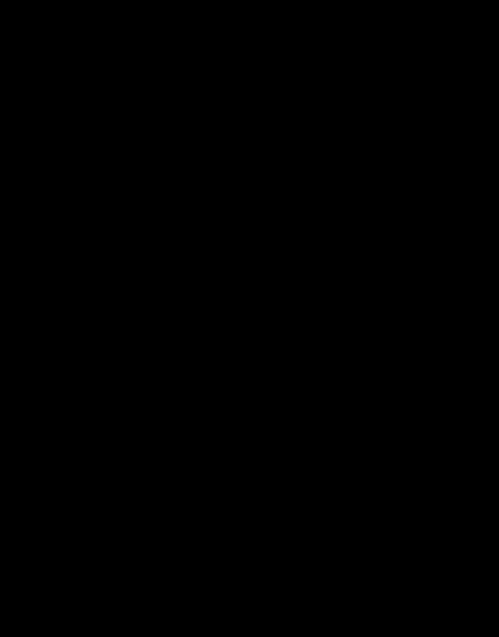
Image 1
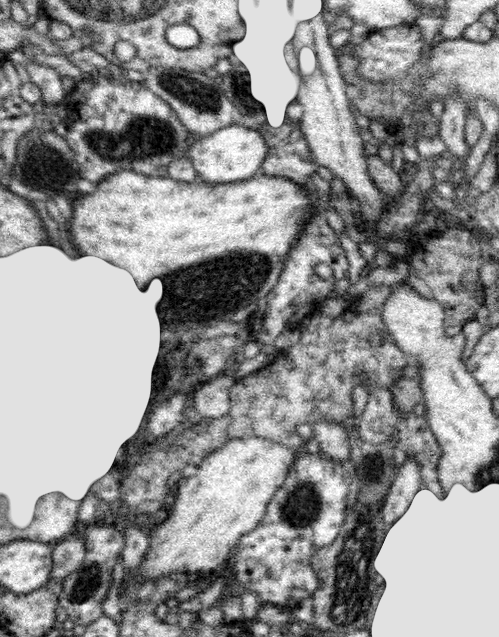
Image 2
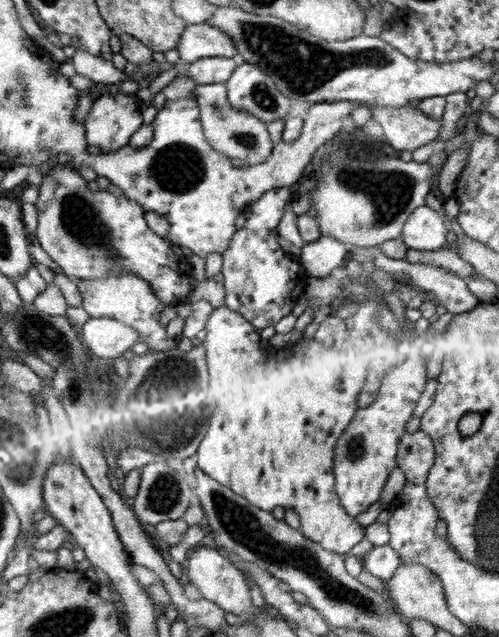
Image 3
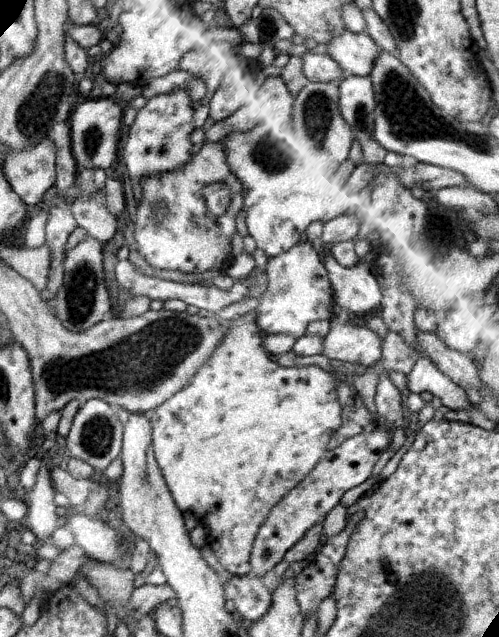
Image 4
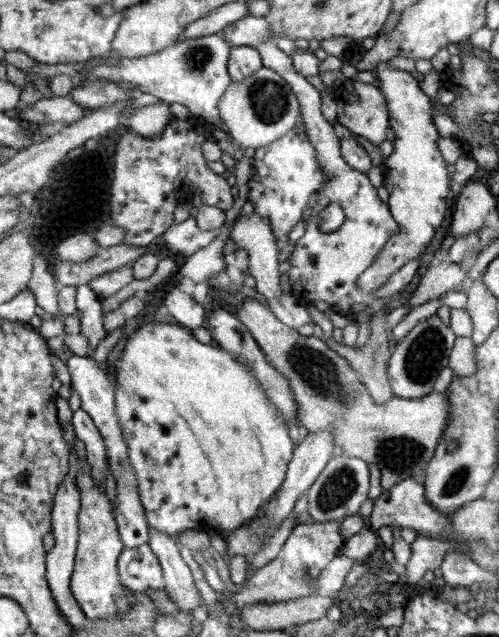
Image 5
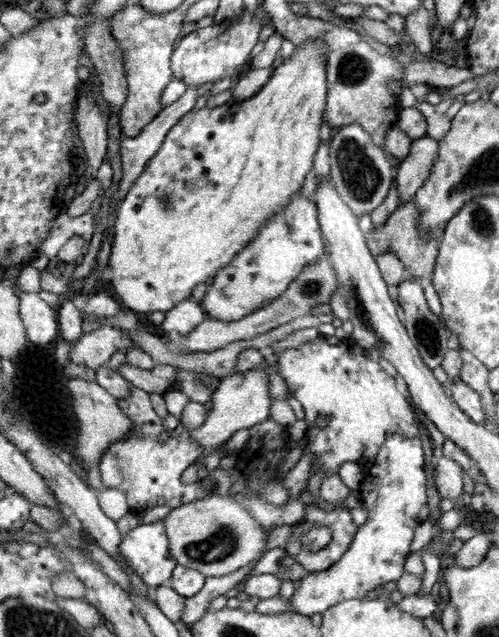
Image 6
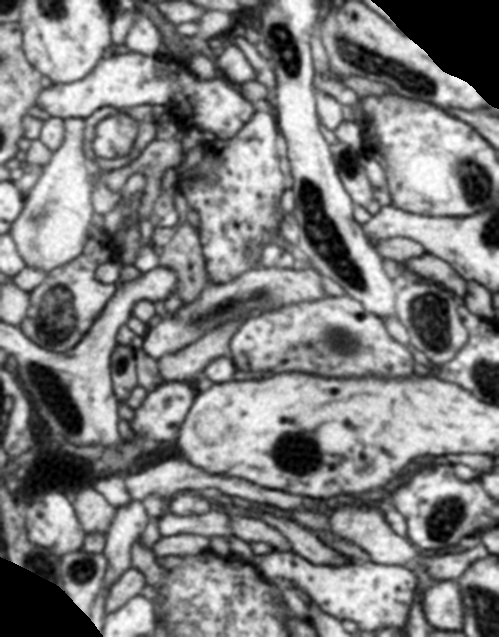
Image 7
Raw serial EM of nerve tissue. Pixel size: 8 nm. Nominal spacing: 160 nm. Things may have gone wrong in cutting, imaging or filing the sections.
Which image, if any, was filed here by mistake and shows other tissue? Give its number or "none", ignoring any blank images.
2

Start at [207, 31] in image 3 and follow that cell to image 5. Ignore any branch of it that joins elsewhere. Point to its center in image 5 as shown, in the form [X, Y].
[248, 32]

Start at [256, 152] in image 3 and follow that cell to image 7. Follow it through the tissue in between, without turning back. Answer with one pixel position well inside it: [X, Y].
[53, 227]

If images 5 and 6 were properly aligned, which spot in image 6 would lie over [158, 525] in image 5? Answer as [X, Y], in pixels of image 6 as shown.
[195, 105]

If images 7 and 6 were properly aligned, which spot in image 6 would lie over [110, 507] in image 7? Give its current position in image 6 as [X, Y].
[17, 314]

